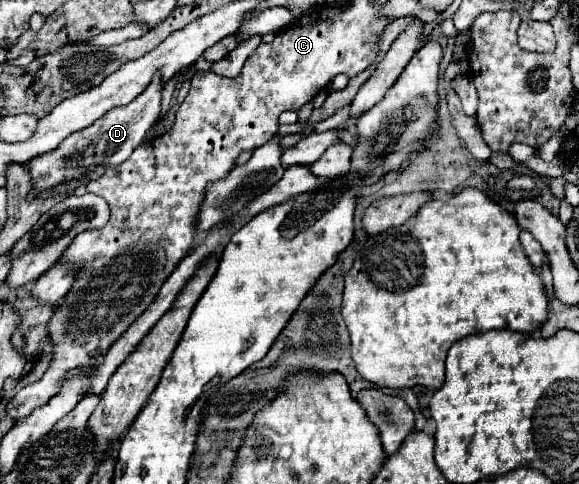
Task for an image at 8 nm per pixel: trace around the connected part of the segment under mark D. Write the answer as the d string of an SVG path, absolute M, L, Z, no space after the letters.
M156 71L156 75L152 77L152 83L126 107L116 107L112 111L108 111L104 117L100 117L96 123L92 123L90 127L72 133L68 139L64 139L64 143L48 153L48 155L40 155L40 159L32 159L32 163L28 163L30 175L32 175L32 187L34 189L52 189L62 181L92 181L98 179L108 163L120 165L124 163L130 153L142 143L146 131L160 119L162 113L162 89L164 83L160 79L160 71Z

